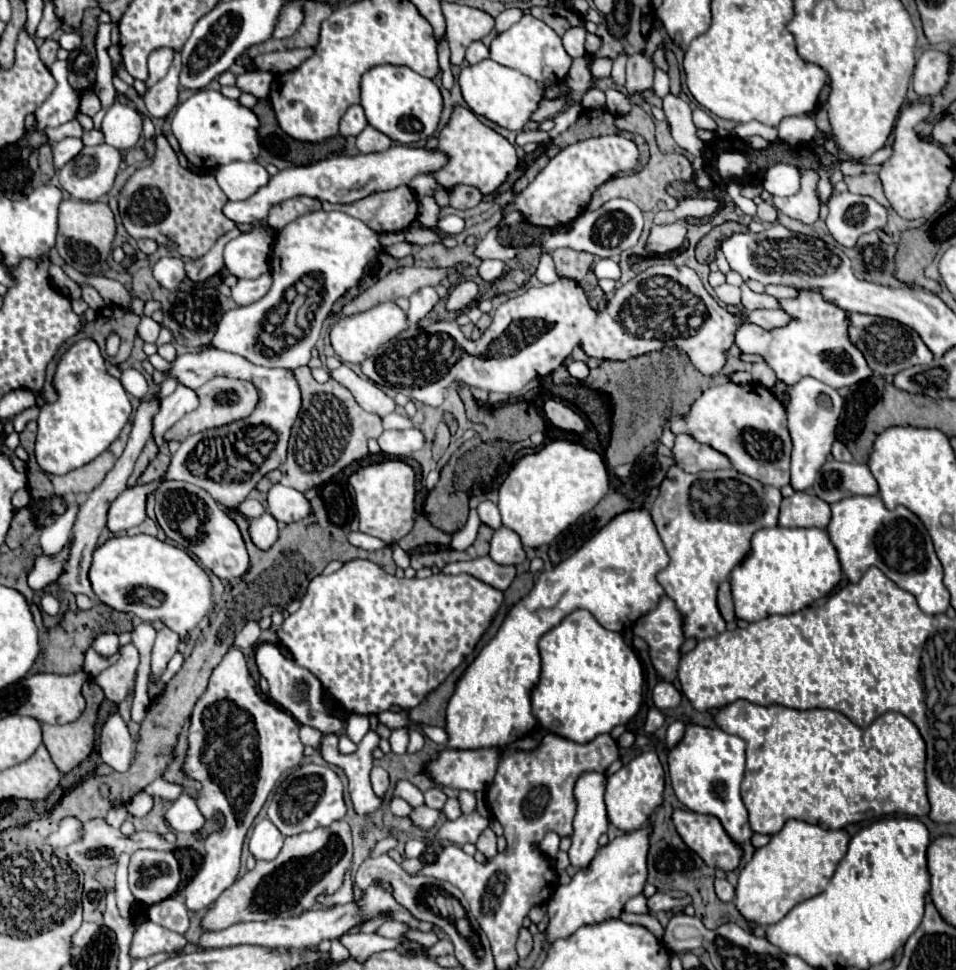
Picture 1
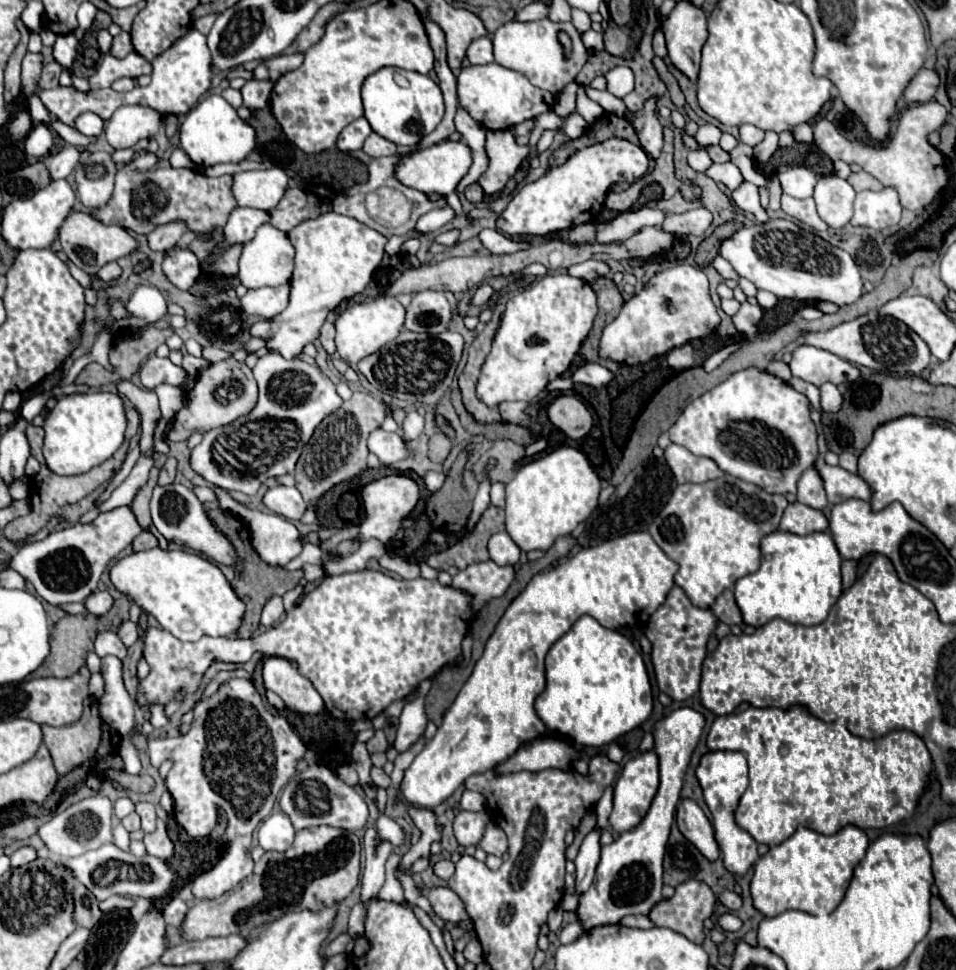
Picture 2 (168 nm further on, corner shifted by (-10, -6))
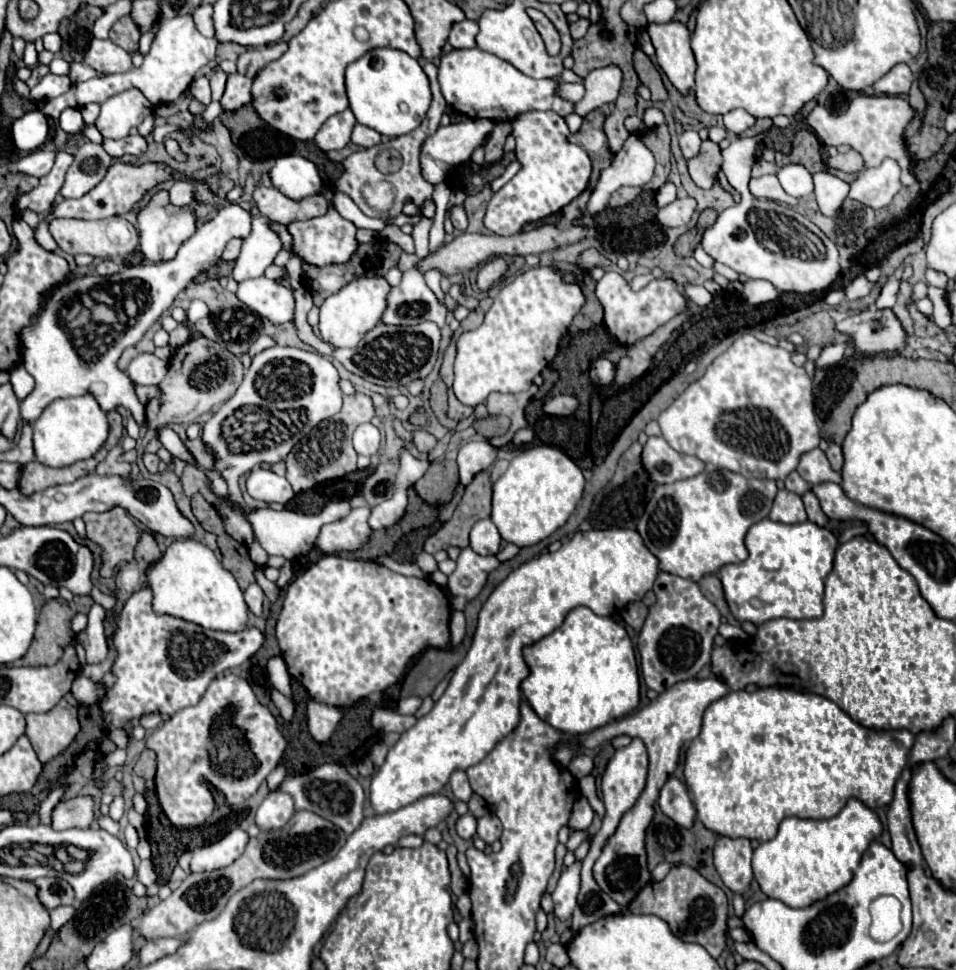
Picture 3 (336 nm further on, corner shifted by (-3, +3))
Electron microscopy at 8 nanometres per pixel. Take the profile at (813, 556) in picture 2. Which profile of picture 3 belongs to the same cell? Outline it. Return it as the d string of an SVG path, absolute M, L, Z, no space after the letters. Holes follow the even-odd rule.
M764 518L750 526L746 534L748 558L740 564L726 564L718 570L724 586L724 596L732 616L738 622L764 624L774 618L820 618L824 580L832 570L836 536L828 528L818 528L814 522L782 524Z

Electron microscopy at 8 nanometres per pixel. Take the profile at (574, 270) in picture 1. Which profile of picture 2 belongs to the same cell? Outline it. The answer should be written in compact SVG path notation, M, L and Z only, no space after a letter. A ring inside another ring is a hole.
M583 223L567 231L569 243L595 243L595 227L593 223Z

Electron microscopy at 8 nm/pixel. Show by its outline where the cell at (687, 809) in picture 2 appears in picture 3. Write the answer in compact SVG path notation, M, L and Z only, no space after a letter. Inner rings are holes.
M670 776L664 782L664 786L662 786L660 794L658 794L658 806L676 824L680 824L684 828L692 826L696 810L694 810L694 804L692 804L690 796L688 796L686 786L678 778Z

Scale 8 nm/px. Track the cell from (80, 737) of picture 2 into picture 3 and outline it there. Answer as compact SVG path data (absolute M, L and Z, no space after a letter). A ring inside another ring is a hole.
M66 694L50 712L28 714L24 734L32 742L38 760L46 764L70 746L78 730L78 702L72 694Z

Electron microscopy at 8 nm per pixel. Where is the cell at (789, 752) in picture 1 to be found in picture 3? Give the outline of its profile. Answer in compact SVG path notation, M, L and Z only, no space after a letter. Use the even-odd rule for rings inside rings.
M768 686L768 688L760 688L756 692L746 692L746 690L736 690L726 694L724 698L712 702L702 718L702 730L698 734L698 738L694 738L686 750L686 760L684 760L684 780L686 786L690 790L690 794L694 796L694 806L696 806L696 816L698 820L704 824L706 830L718 834L718 836L726 836L726 838L748 838L748 840L772 840L776 836L776 830L780 826L780 822L786 816L796 816L796 818L832 818L836 816L844 804L850 798L858 798L862 800L868 808L876 810L878 806L886 806L890 804L892 796L894 796L894 784L900 778L902 770L908 764L908 754L914 746L914 734L908 730L874 730L874 728L864 728L858 722L854 722L840 706L836 706L832 700L818 696L818 694L800 694L800 692L792 692L786 688L778 688L778 686Z

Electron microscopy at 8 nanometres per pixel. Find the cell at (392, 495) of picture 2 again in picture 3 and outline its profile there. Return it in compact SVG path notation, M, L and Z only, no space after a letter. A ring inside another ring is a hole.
M351 504L350 514L338 522L324 524L316 540L320 554L336 554L342 550L358 550L370 540L370 509Z

